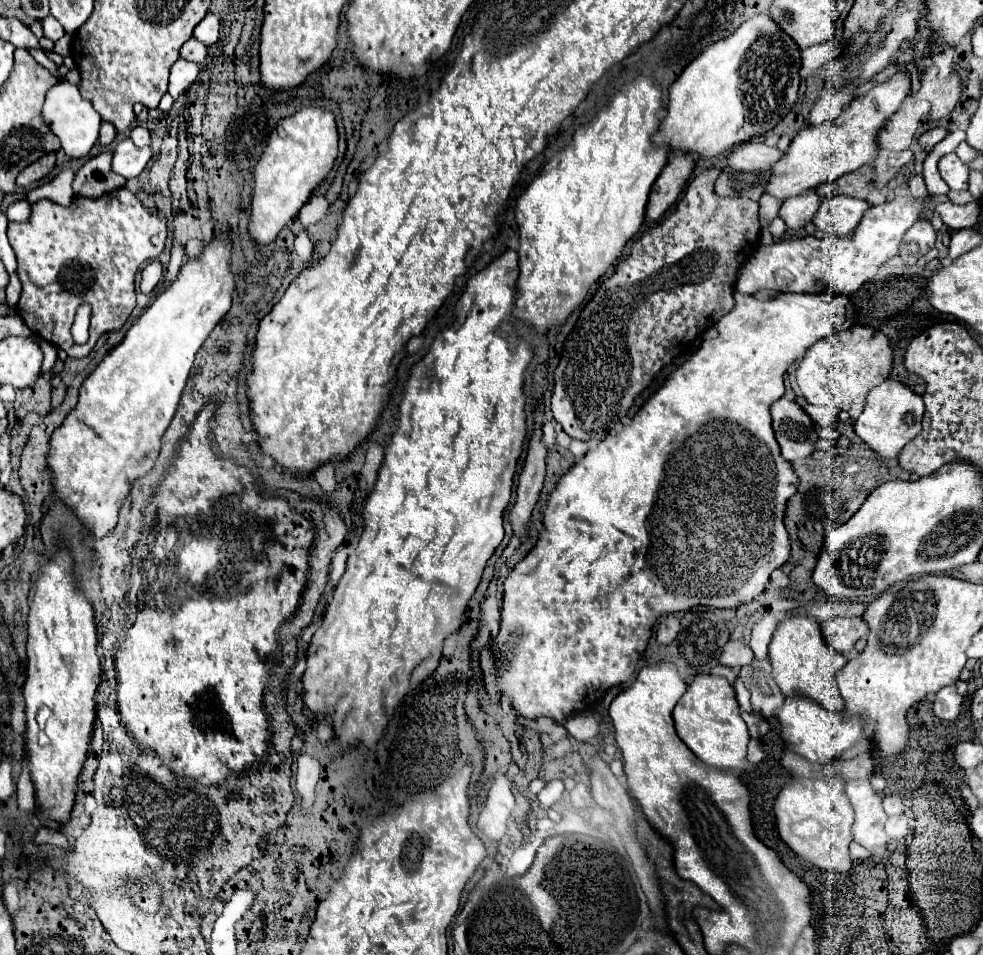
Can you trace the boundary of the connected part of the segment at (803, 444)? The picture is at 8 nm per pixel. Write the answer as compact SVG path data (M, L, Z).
M781 398L771 406L771 416L775 438L781 446L781 454L785 460L793 462L813 452L813 444L819 436L815 432L815 424L797 402Z

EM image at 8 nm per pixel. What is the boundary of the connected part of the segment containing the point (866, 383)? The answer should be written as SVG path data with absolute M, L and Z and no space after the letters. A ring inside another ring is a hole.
M853 326L845 332L837 332L811 346L797 368L797 384L809 404L835 406L849 412L855 420L863 408L871 388L889 378L893 362L893 350L883 332L867 326Z

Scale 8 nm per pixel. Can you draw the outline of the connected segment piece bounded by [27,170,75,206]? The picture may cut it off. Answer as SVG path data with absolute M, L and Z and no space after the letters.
M63 170L59 172L51 182L43 184L43 186L37 186L35 190L29 192L29 202L35 204L37 200L41 198L49 198L51 202L57 202L61 206L69 206L73 202L73 188L71 188L71 182L73 182L73 170Z

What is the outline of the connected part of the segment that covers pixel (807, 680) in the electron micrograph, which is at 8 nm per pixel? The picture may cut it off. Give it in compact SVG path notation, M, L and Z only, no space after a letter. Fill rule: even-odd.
M807 616L785 618L773 634L773 640L769 644L769 658L771 658L771 666L773 666L771 676L777 682L777 686L781 688L785 698L799 694L799 696L807 696L809 700L815 700L829 712L843 710L845 704L843 704L843 698L839 696L839 690L835 684L835 674L845 666L847 658L833 652L825 644L817 620L807 618Z

